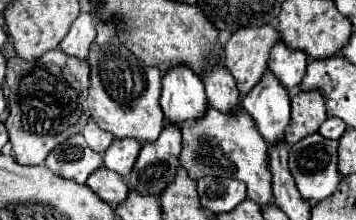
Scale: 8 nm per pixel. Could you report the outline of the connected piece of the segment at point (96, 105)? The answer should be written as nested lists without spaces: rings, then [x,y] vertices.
[[[95,46],[89,52],[89,64],[91,64],[91,88],[87,104],[91,110],[91,118],[99,124],[99,128],[111,132],[117,138],[113,140],[111,148],[107,148],[107,152],[103,154],[105,166],[127,178],[139,156],[141,144],[155,142],[163,130],[163,110],[159,108],[161,70],[145,66],[139,58],[133,56],[133,52],[129,52],[123,46],[121,48]]]

